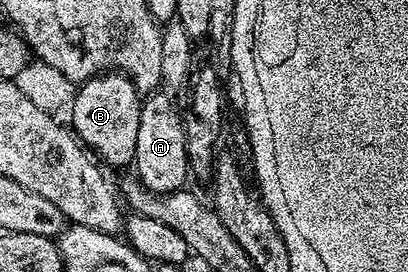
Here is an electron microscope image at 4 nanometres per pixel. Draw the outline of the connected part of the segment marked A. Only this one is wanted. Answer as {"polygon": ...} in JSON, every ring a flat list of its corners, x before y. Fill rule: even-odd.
{"polygon":[[152,92,142,99,139,108,139,127,137,128,137,148,135,149,135,160,133,170,136,170,138,181,152,195,160,196,182,190,188,185,189,167,187,164,187,153,185,152,185,128,183,127,184,115,179,114,175,107,172,95,167,92]]}

